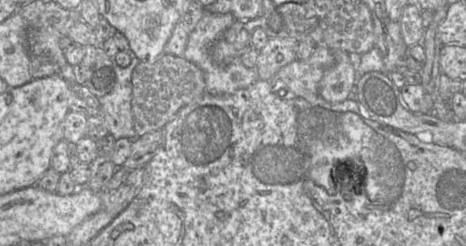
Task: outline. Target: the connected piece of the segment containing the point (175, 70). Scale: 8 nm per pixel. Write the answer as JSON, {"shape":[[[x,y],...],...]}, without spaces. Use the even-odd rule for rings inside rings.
{"shape":[[[162,54],[155,62],[142,62],[132,73],[132,114],[137,137],[163,129],[184,106],[206,92],[202,70],[183,57]]]}

